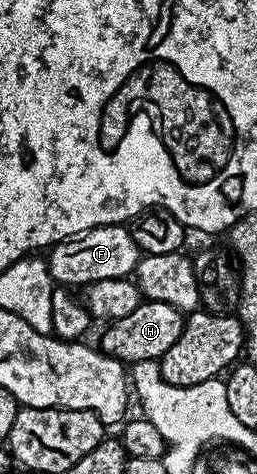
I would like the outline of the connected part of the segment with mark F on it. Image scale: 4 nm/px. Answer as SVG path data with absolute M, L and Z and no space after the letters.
M119 224L97 226L74 238L65 238L62 242L54 243L49 247L46 263L57 285L85 288L91 282L131 277L135 273L139 259L140 251L136 240L132 240L125 225Z

